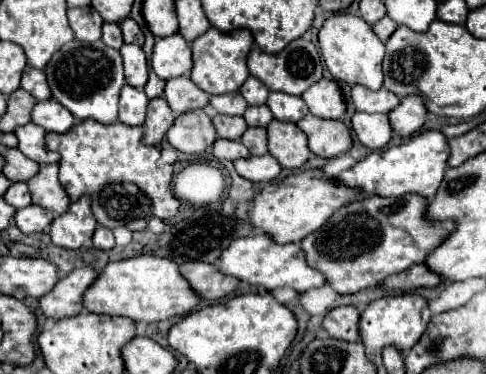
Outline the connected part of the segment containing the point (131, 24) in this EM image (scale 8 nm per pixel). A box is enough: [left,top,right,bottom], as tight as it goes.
[121,19,145,45]

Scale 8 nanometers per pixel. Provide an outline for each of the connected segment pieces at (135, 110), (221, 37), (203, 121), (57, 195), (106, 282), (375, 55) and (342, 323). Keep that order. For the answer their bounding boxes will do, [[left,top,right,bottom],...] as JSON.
[[119,85,149,125],[189,27,253,95],[167,109,217,155],[29,165,71,215],[83,255,201,323],[319,13,385,89],[323,307,359,341]]

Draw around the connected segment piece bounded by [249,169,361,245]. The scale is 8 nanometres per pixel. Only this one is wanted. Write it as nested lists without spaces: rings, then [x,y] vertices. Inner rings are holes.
[[[307,169],[285,177],[277,185],[267,185],[259,195],[255,195],[253,207],[249,211],[249,221],[281,245],[299,243],[303,237],[317,231],[339,207],[353,203],[359,197],[361,191],[355,191],[353,187],[343,187],[323,169]]]

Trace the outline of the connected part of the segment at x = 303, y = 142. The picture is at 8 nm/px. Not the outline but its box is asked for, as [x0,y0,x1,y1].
[267,119,311,169]

